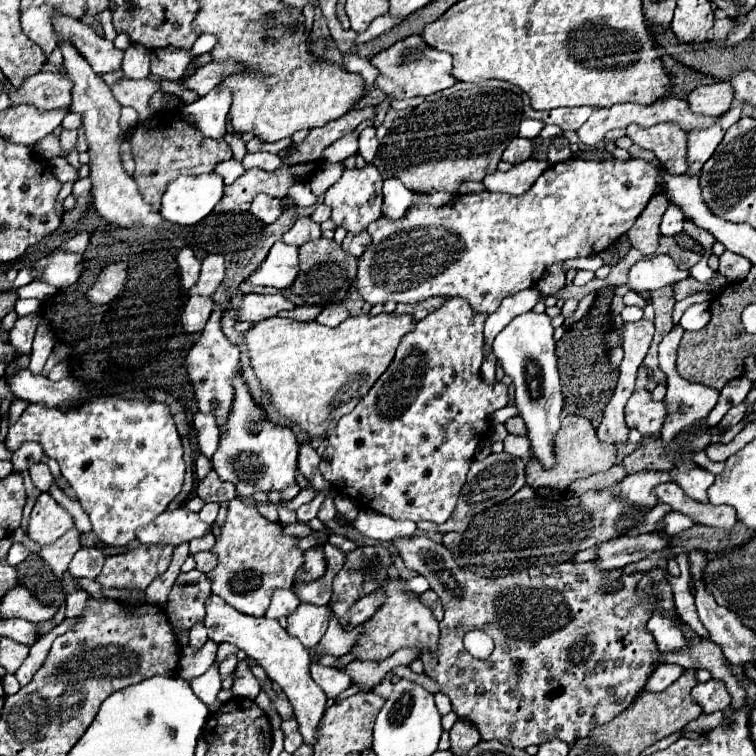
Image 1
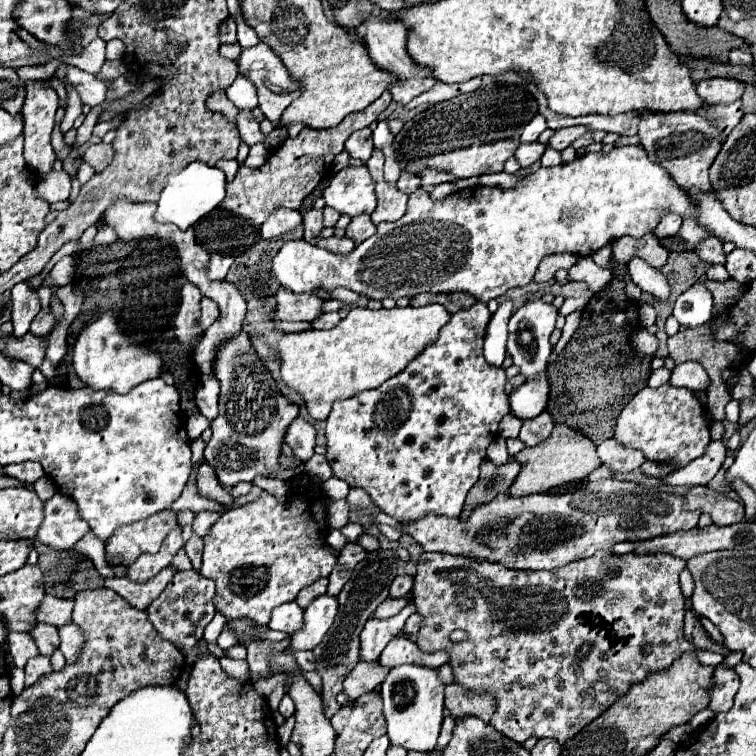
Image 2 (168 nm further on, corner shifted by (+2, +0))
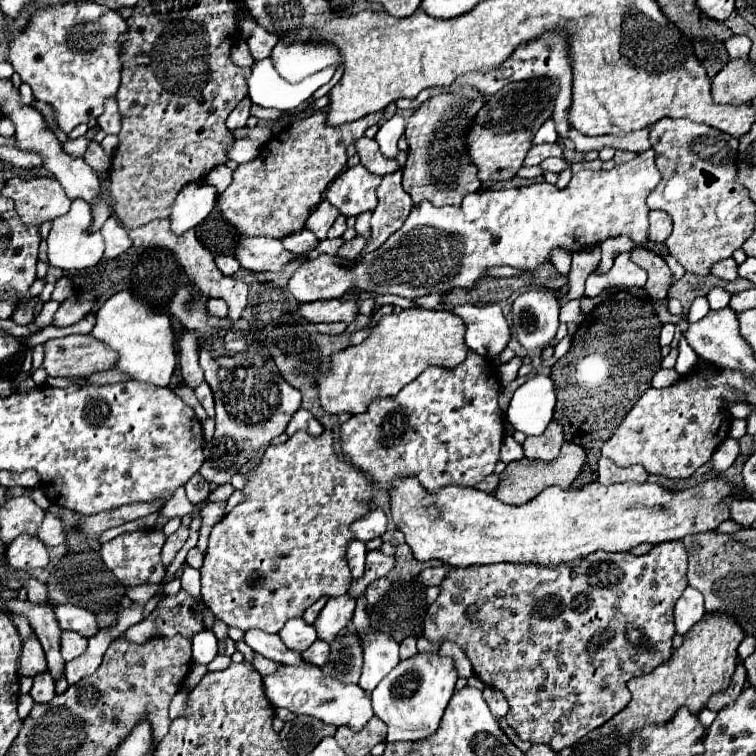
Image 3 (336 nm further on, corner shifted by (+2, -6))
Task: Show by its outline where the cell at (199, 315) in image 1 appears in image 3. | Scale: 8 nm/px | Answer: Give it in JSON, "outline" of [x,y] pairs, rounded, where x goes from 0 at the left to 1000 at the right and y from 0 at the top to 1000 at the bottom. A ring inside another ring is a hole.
{"outline":[[[276,397],[274,399],[274,415],[284,421],[298,421],[300,418],[300,405],[295,397]]]}

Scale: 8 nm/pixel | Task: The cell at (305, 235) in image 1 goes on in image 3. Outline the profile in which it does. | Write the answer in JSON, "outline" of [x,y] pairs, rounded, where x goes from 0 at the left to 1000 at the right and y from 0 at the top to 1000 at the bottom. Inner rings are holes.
{"outline":[[[427,265],[417,280],[411,280],[411,286],[406,288],[406,302],[422,315],[422,317],[430,317],[433,315],[433,304],[438,302],[438,296],[443,294],[443,288],[448,286],[448,278],[443,278],[440,272],[435,272],[433,265]]]}

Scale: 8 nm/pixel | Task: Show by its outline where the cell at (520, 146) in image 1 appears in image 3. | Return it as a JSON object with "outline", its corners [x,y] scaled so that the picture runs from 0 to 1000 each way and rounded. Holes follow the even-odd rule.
{"outline":[[[724,209],[713,220],[718,228],[742,228],[747,222],[747,212],[745,209]]]}

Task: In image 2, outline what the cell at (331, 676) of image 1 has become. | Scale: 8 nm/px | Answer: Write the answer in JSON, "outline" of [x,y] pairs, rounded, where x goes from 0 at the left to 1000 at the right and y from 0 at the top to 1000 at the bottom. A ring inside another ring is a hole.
{"outline":[[[382,857],[382,862],[388,865],[388,870],[390,870],[390,876],[398,886],[414,886],[417,884],[414,862],[409,862],[409,860],[406,862],[393,862],[393,860],[385,860],[385,857]]]}

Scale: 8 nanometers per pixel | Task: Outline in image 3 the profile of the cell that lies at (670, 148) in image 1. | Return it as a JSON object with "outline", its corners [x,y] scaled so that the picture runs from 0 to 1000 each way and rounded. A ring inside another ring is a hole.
{"outline":[[[874,156],[866,167],[858,169],[858,188],[866,198],[866,217],[877,230],[874,243],[858,257],[856,272],[861,278],[880,278],[890,288],[890,307],[882,315],[882,328],[888,339],[917,362],[938,362],[940,352],[956,341],[964,341],[996,304],[999,275],[988,251],[972,243],[972,212],[975,212],[975,183],[946,172],[933,164],[914,159],[890,159]]]}

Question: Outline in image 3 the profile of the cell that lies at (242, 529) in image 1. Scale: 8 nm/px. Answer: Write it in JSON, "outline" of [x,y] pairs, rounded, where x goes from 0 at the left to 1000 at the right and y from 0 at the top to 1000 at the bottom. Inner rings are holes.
{"outline":[[[430,569],[422,579],[411,579],[406,571],[393,571],[377,587],[372,587],[372,590],[356,590],[351,595],[345,611],[343,611],[343,616],[329,624],[329,638],[321,646],[321,651],[327,653],[327,659],[319,667],[313,667],[279,701],[276,722],[274,722],[274,730],[271,730],[271,743],[266,749],[266,788],[269,788],[269,796],[274,799],[274,804],[284,812],[284,817],[292,820],[292,823],[298,823],[300,828],[319,831],[319,833],[343,831],[348,836],[366,839],[382,817],[396,817],[425,788],[454,788],[459,783],[462,767],[464,767],[464,757],[462,757],[462,749],[456,743],[456,728],[459,728],[459,720],[470,712],[464,706],[464,701],[462,701],[462,693],[467,688],[472,688],[475,683],[480,683],[480,680],[488,677],[485,664],[493,659],[493,646],[488,643],[488,638],[483,635],[483,630],[472,619],[467,619],[464,614],[451,611],[443,603],[443,598],[440,598],[440,571]]]}

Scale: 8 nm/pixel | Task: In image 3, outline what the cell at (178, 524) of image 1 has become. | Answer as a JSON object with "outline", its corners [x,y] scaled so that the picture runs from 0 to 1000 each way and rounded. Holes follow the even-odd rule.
{"outline":[[[210,698],[194,704],[168,704],[157,706],[155,712],[134,720],[134,741],[139,749],[160,767],[163,775],[181,775],[181,772],[213,772],[218,765],[218,751],[213,749],[210,730],[218,717],[218,706]]]}

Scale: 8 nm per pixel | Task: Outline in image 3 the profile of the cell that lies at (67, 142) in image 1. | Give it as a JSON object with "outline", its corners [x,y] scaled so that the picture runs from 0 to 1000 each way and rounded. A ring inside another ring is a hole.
{"outline":[[[89,3],[83,8],[62,8],[44,19],[38,34],[22,45],[12,58],[9,82],[17,85],[20,95],[33,111],[41,114],[46,132],[70,138],[75,151],[78,169],[91,177],[102,164],[118,161],[136,148],[136,130],[152,127],[160,106],[160,79],[157,79],[157,56],[155,48],[168,40],[165,26],[155,13],[112,5],[112,3]]]}

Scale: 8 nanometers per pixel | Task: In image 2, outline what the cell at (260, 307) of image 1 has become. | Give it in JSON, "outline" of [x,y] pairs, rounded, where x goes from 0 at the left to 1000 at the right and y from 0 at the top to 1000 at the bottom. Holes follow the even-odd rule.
{"outline":[[[372,381],[364,389],[366,407],[361,418],[366,423],[406,423],[414,426],[417,421],[425,418],[427,397],[422,392],[403,392],[403,389],[390,389],[382,386],[380,381]]]}

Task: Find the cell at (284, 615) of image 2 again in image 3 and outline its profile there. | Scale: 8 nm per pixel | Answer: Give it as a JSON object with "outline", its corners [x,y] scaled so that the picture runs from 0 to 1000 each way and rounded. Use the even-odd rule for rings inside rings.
{"outline":[[[388,817],[377,823],[377,828],[369,836],[369,844],[380,857],[401,862],[419,847],[419,836],[411,825],[403,825],[401,817]]]}

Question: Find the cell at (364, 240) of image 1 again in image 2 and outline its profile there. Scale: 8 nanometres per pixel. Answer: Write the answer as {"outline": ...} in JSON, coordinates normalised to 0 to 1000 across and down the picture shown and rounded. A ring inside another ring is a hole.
{"outline":[[[478,283],[478,286],[470,286],[464,291],[464,296],[459,299],[459,315],[467,315],[470,323],[478,323],[480,317],[491,315],[496,310],[496,296],[491,294],[488,283]]]}

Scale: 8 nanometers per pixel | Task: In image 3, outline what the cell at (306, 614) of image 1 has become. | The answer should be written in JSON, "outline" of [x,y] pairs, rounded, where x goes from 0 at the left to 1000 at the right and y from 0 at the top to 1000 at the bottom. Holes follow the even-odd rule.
{"outline":[[[462,788],[435,791],[414,825],[419,833],[419,844],[438,849],[446,841],[446,836],[454,828],[459,828],[459,823],[467,815],[467,807],[470,807],[470,794]]]}

